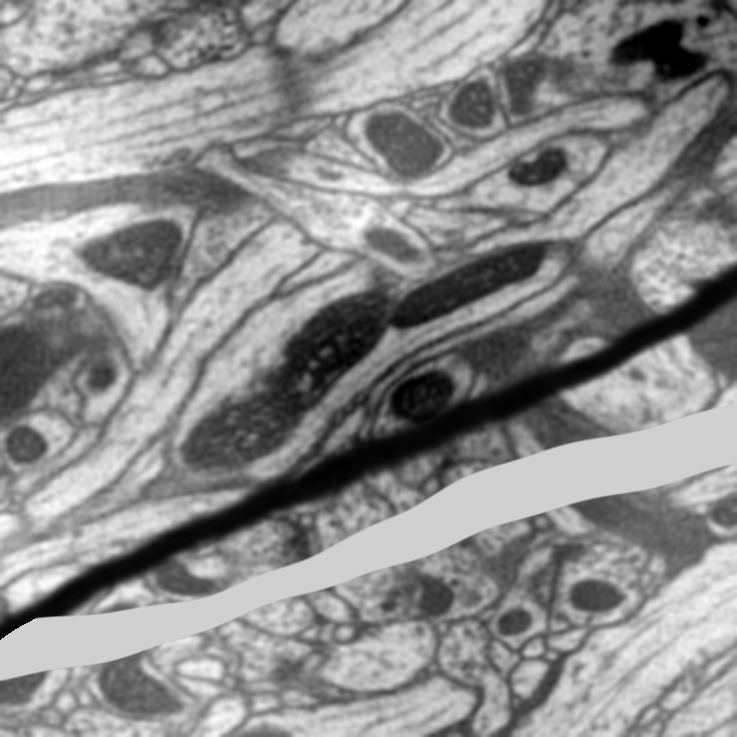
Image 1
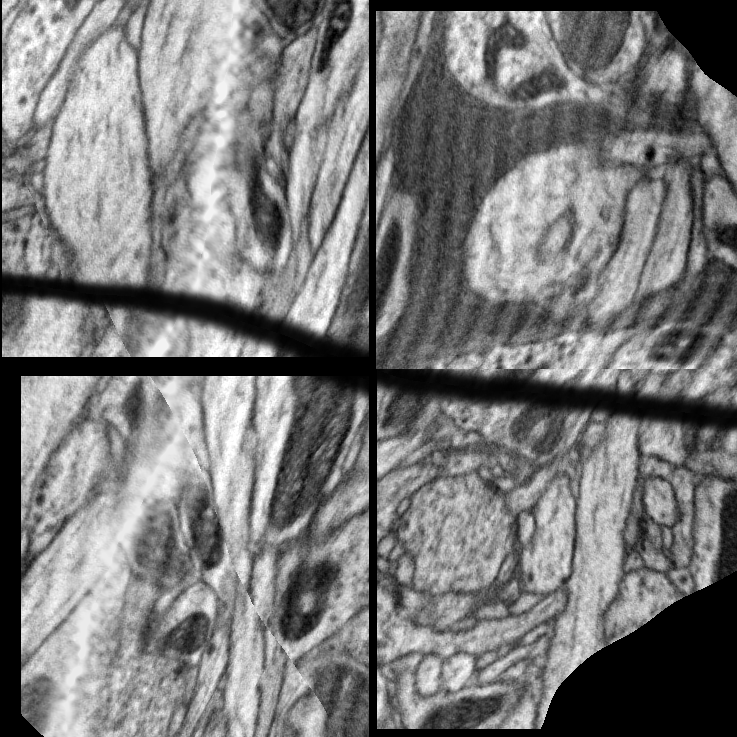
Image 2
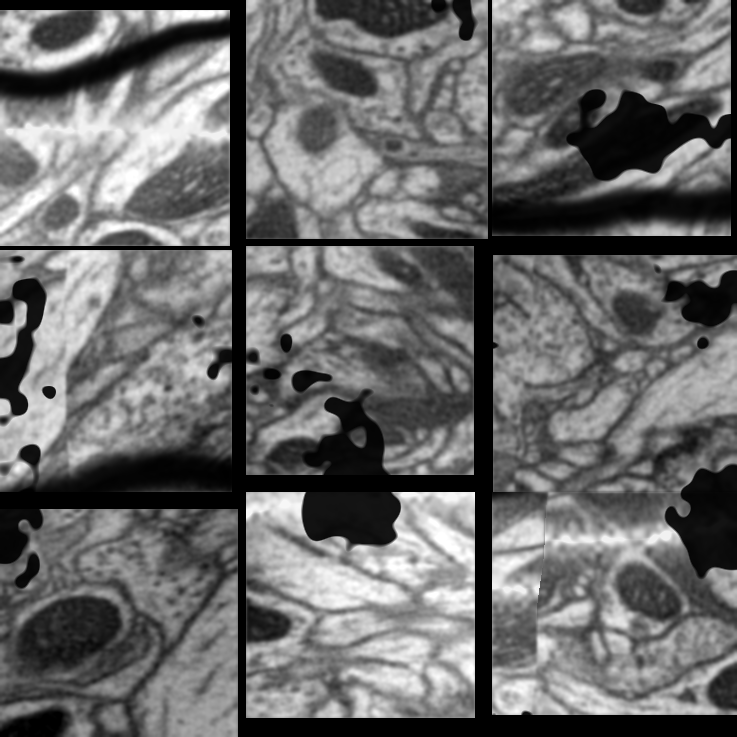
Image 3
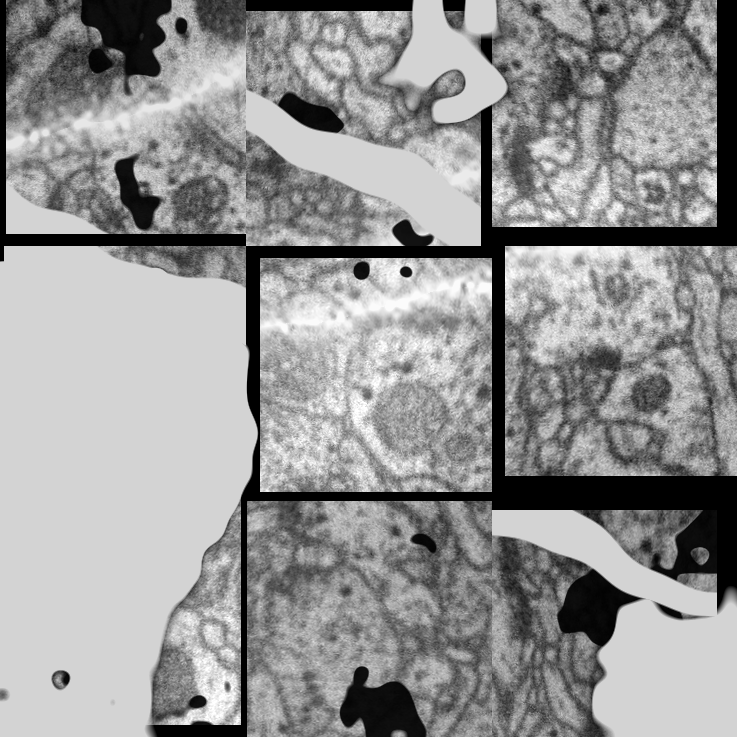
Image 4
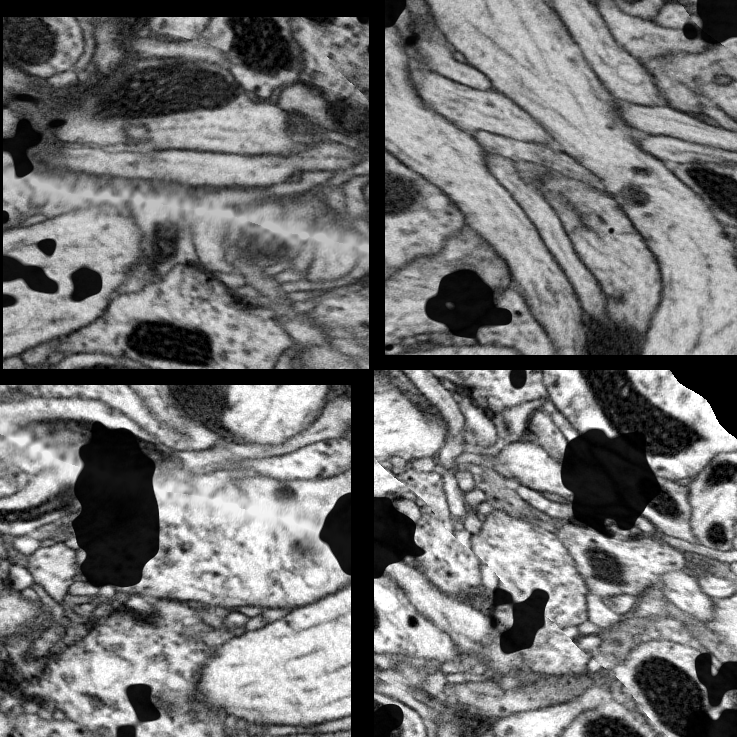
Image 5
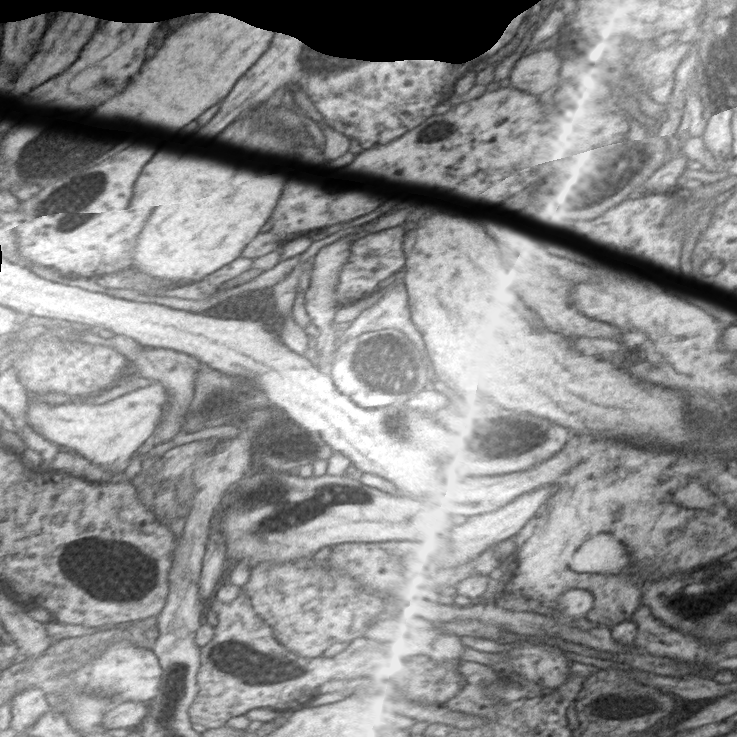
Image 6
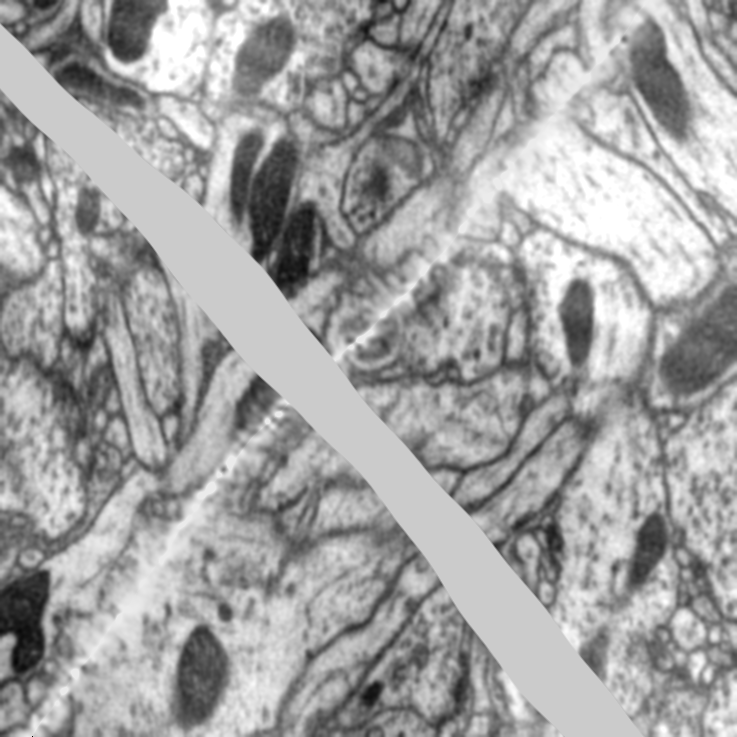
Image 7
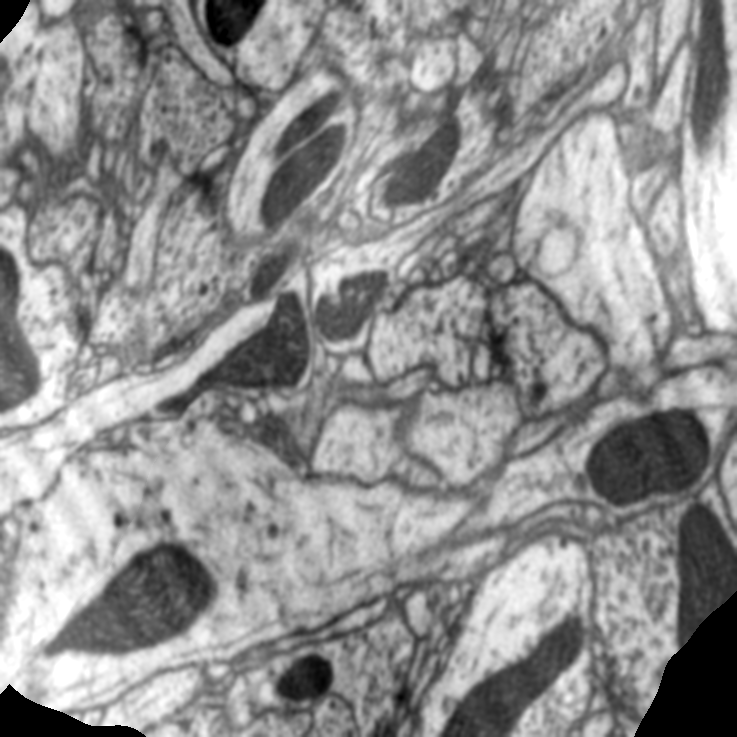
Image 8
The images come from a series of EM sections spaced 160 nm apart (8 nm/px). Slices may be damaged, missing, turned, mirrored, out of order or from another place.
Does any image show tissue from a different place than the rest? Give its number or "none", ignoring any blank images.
4

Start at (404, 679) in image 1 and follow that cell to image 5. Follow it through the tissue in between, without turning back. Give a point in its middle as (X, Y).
(531, 466)

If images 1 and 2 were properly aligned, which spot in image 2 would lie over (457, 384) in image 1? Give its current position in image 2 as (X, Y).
(438, 345)

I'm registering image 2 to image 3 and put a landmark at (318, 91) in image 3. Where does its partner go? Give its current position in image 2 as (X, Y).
(326, 685)

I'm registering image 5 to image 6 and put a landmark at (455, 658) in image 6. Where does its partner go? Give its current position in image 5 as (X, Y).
(486, 429)

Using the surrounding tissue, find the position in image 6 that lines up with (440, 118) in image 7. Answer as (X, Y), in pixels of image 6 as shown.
(131, 359)

